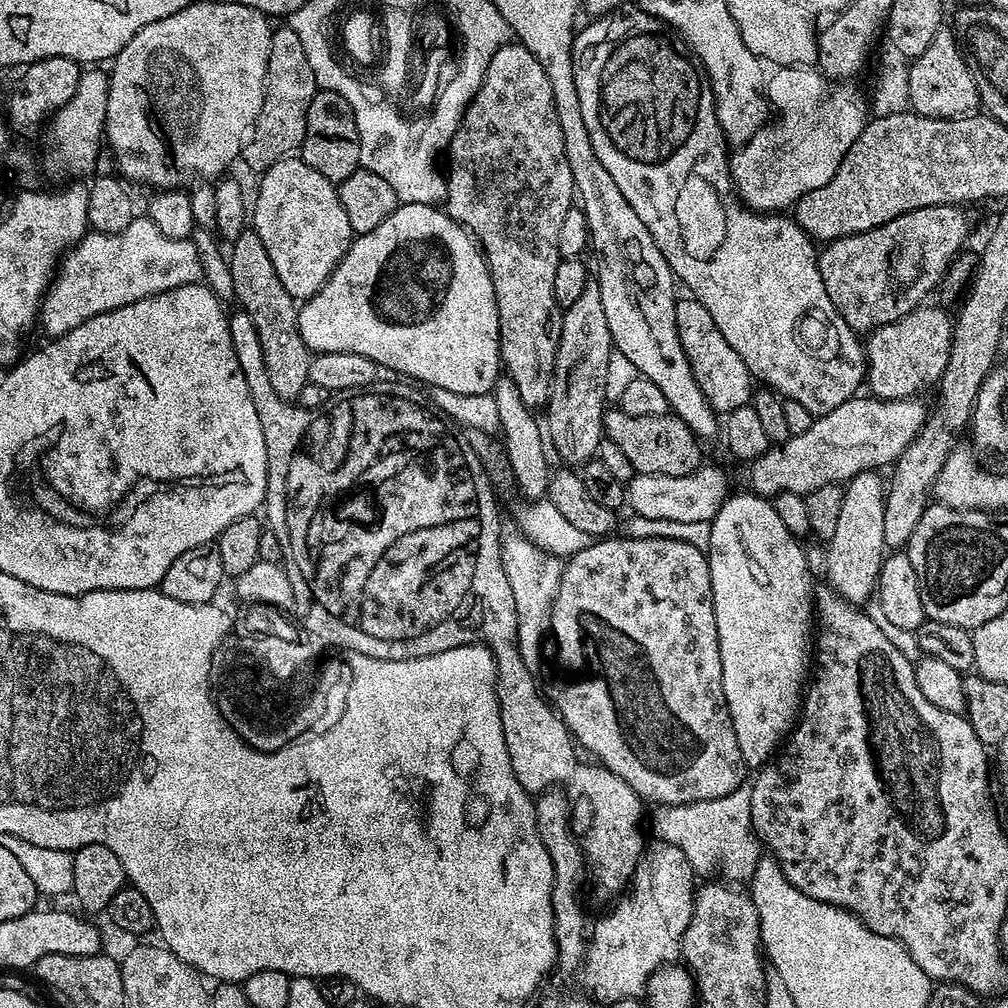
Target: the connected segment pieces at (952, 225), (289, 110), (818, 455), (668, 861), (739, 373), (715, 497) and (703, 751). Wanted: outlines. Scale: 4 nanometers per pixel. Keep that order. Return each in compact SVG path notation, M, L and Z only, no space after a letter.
M955 204L922 206L869 232L829 240L819 249L826 294L853 332L871 334L927 301L924 299L938 288L944 273L965 247L968 216L964 211Z
M290 26L277 27L270 42L262 110L242 149L242 164L260 174L274 162L293 155L304 142L306 110L310 110L310 102L316 91L314 70L310 70L310 62L306 62L306 49L298 39L298 34L294 34Z
M857 394L825 416L815 417L810 430L791 436L784 444L769 447L764 455L751 461L747 465L747 487L765 498L779 492L805 497L818 490L818 486L843 485L862 472L887 469L914 442L929 415L920 398L878 400Z
M664 840L649 843L636 864L627 891L593 928L591 925L586 963L579 975L585 988L581 989L597 1005L641 997L653 973L681 957L698 887L688 856L685 849Z
M691 298L676 301L676 326L682 350L689 362L689 368L698 384L706 402L717 414L727 414L746 406L752 399L754 377L749 372L746 362L738 358L734 346L722 338L722 330L714 326L710 310L702 302Z
M701 466L685 476L636 474L626 484L626 504L635 515L666 522L710 522L730 495L720 468Z
M625 535L624 540L616 539L597 539L590 546L586 546L586 550L578 550L563 561L561 580L554 594L550 621L550 636L556 639L556 656L560 659L560 665L556 668L560 677L546 688L547 699L564 719L564 725L572 733L573 741L583 751L585 748L590 755L597 756L592 758L599 761L603 767L618 774L622 782L626 782L640 795L641 801L648 803L649 800L650 805L657 806L722 798L723 795L738 790L745 783L746 765L742 758L742 750L738 750L738 738L734 734L734 726L722 690L722 658L718 646L718 626L714 618L710 566L705 549L672 538L636 540L632 536Z

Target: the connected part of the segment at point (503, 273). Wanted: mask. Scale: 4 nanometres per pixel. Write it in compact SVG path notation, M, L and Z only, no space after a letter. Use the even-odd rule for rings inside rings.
M519 42L503 44L490 58L490 66L486 70L486 78L474 94L474 98L468 103L468 109L464 112L462 122L449 142L446 149L446 179L448 181L448 194L446 197L446 211L452 219L463 224L474 237L481 252L484 253L484 261L488 264L488 273L494 286L494 298L498 306L498 322L500 323L500 362L507 379L512 380L522 398L522 402L531 410L547 405L548 391L552 385L552 367L558 348L560 337L560 318L562 309L560 303L554 298L554 273L560 265L558 254L558 233L562 231L562 222L566 214L574 208L574 178L570 174L570 162L566 162L566 146L562 146L562 126L558 124L558 110L554 110L554 94L550 90L550 78L546 78L546 70L538 63L538 58L526 50Z

